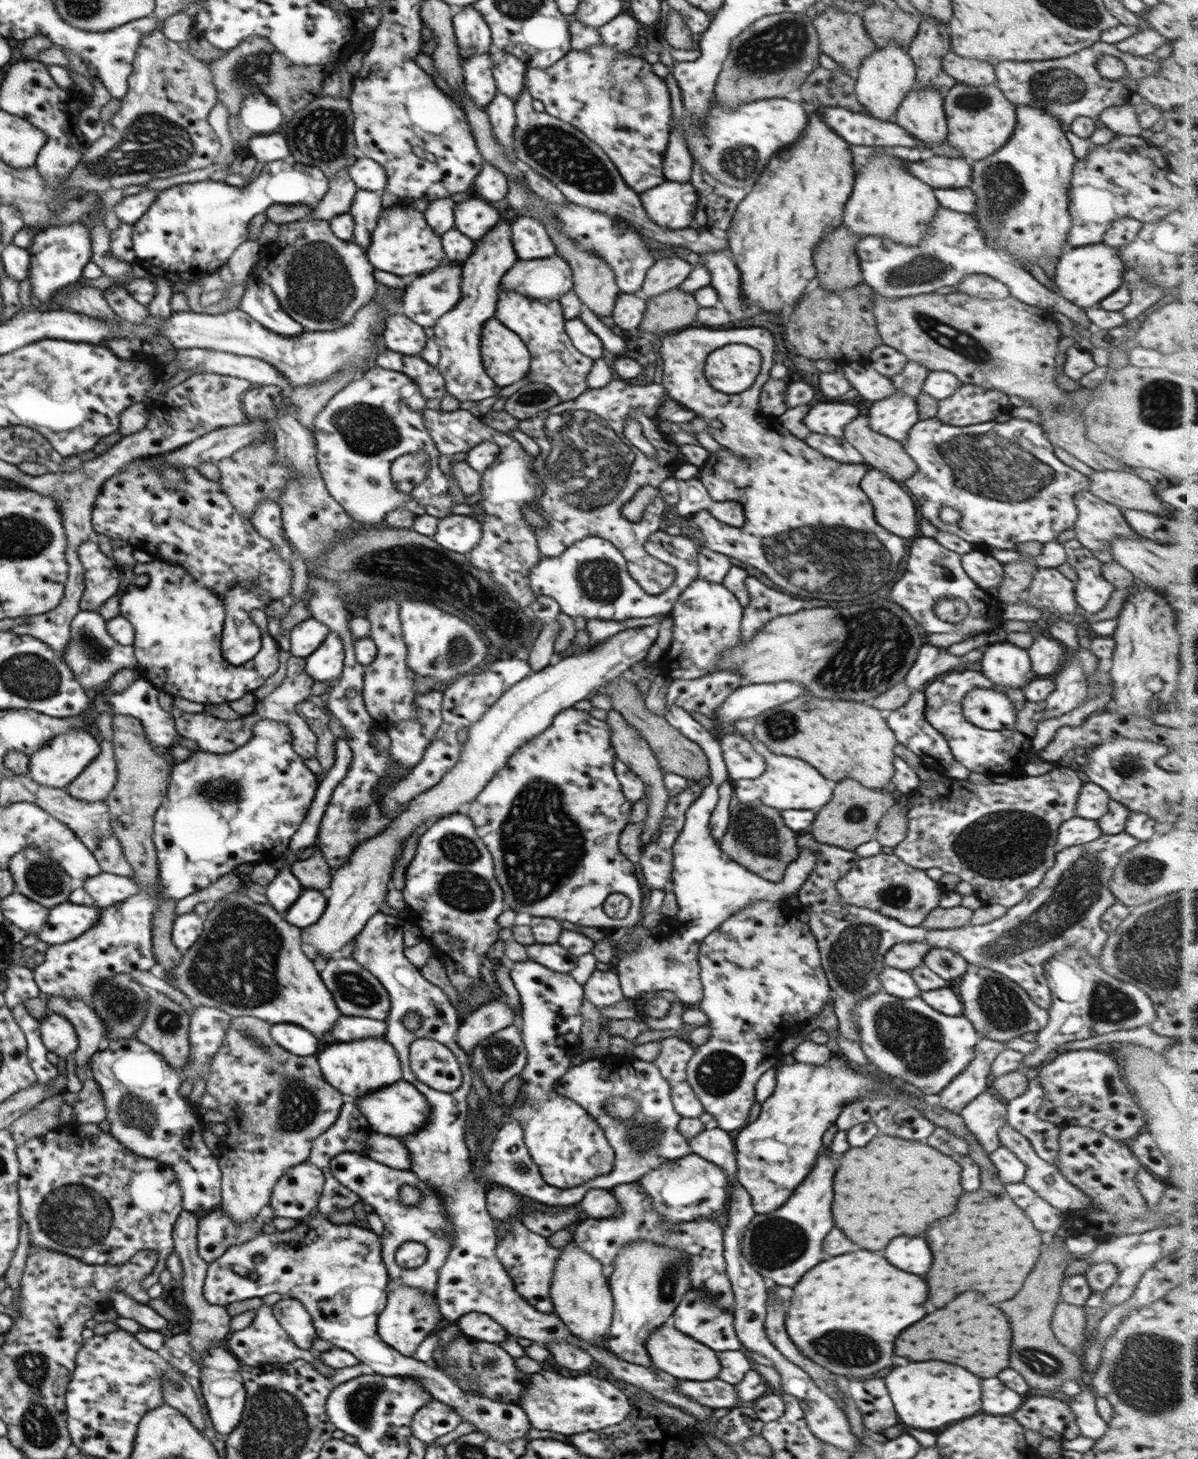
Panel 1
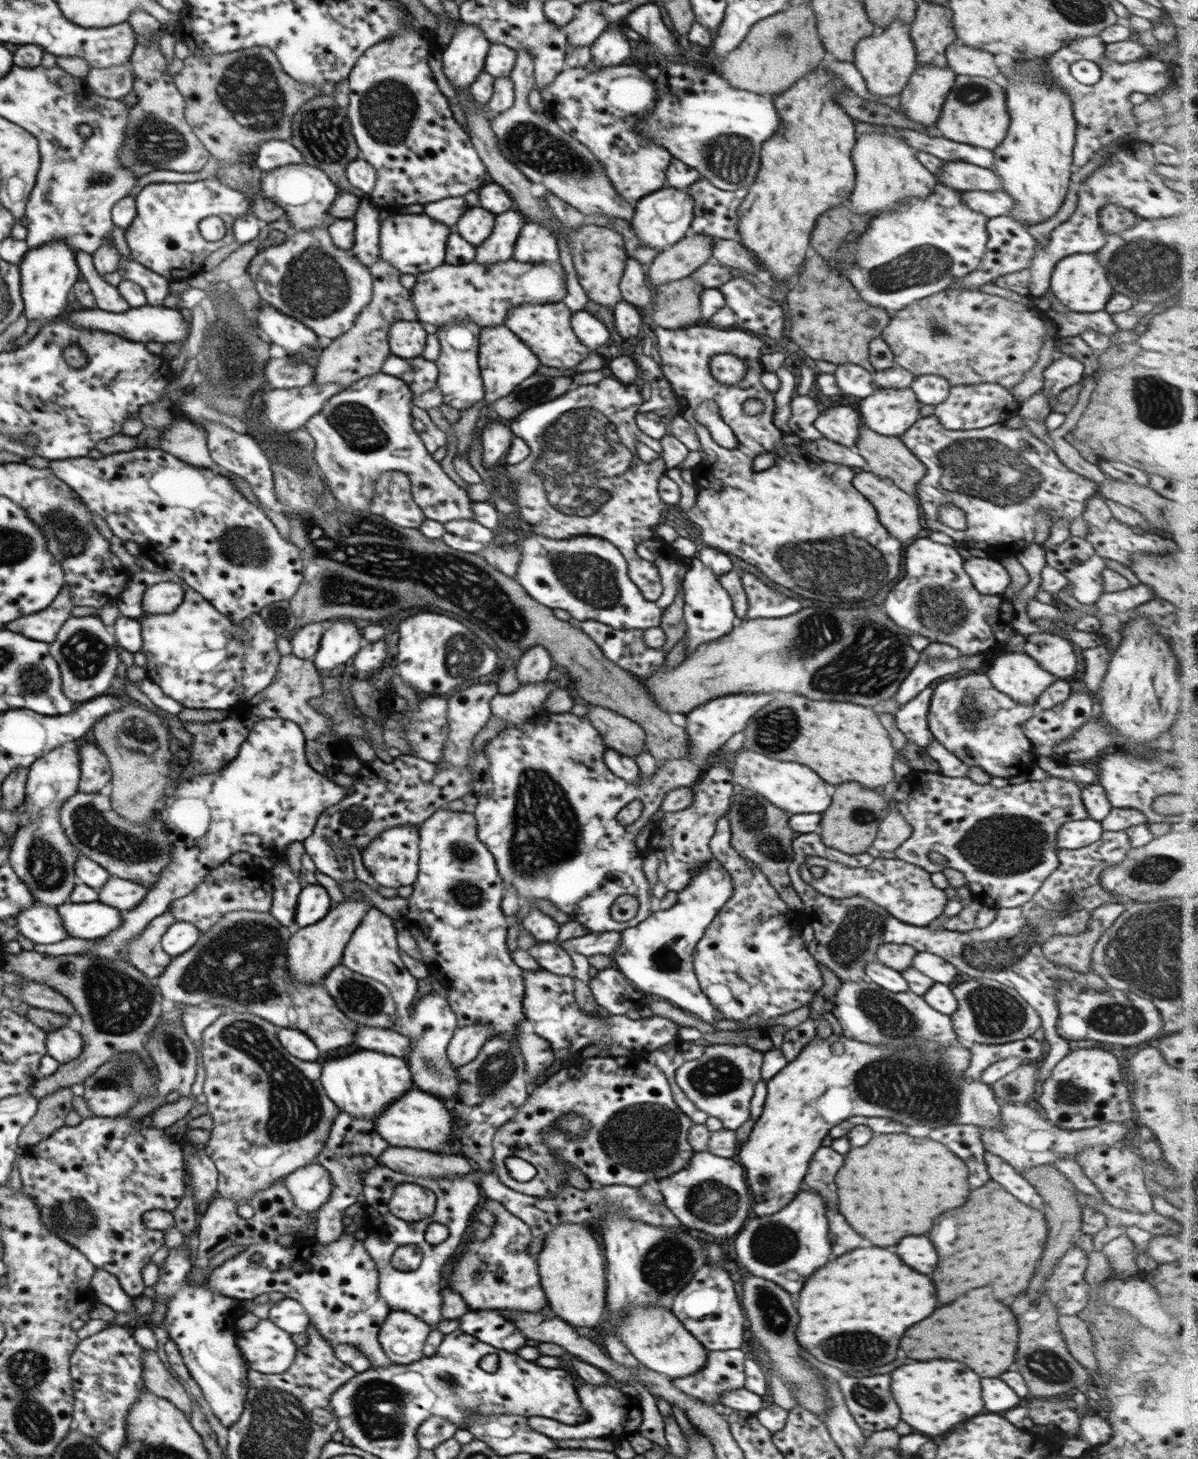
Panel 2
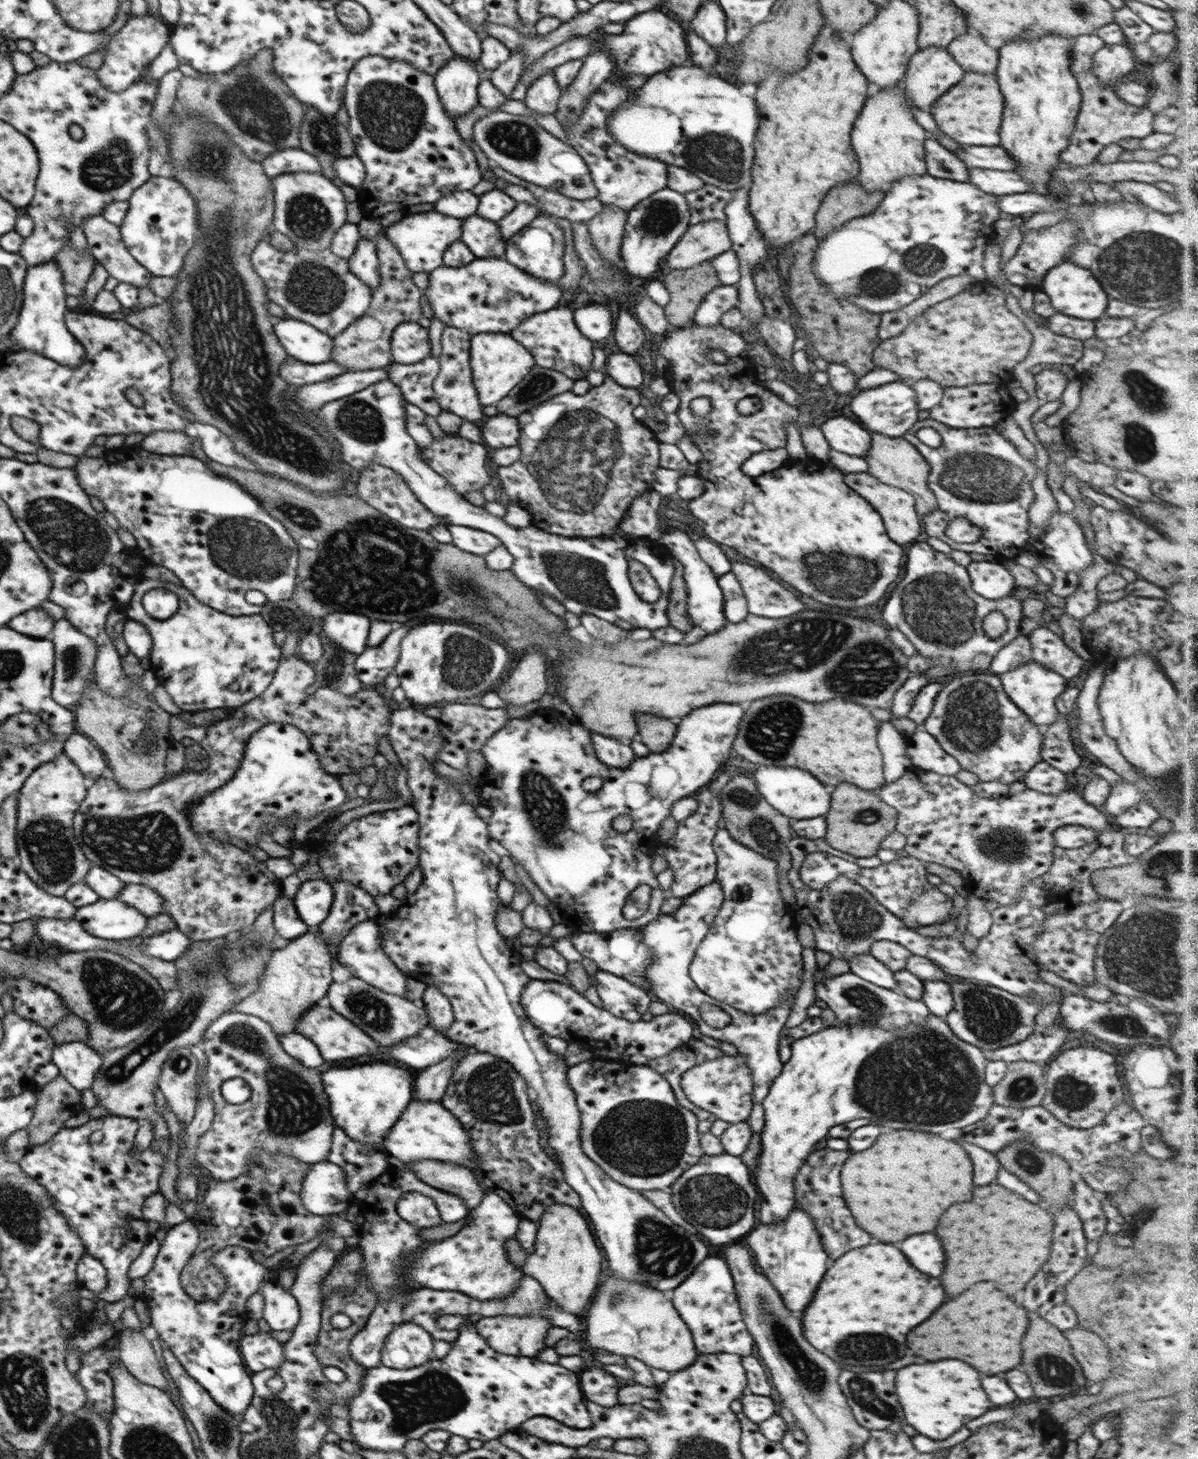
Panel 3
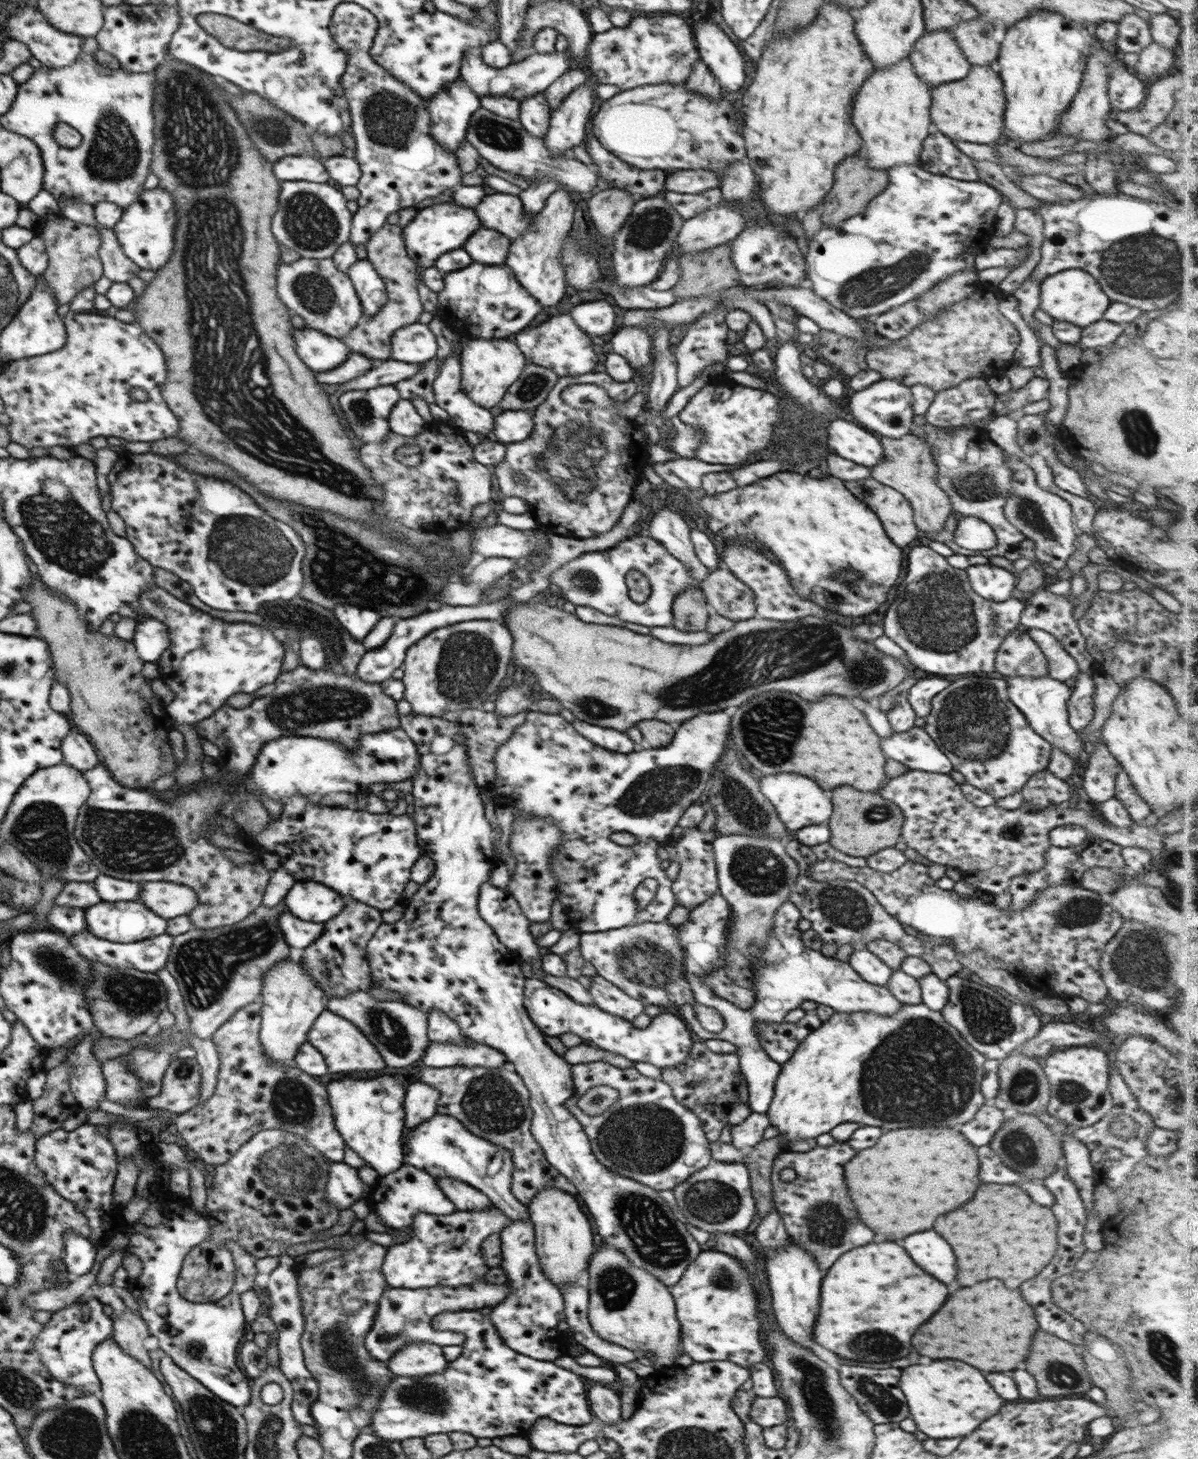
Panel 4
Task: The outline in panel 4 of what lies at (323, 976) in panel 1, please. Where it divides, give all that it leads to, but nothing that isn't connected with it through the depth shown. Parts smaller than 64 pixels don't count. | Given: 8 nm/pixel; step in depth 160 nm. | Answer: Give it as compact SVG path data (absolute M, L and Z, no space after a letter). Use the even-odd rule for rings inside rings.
M355 990L343 996L334 995L326 999L326 1009L332 1014L351 1022L377 1049L385 1066L405 1068L423 1056L430 1043L426 1037L427 1018L421 1010L399 1001L379 1001L373 999L368 990Z

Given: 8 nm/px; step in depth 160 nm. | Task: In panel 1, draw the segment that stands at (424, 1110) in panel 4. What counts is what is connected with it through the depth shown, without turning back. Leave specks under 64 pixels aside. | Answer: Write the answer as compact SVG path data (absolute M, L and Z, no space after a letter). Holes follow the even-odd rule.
M493 1000L481 1005L467 1014L460 1022L455 1036L457 1046L471 1054L482 1040L489 1035L510 1026L515 1020L515 1013L504 1000Z

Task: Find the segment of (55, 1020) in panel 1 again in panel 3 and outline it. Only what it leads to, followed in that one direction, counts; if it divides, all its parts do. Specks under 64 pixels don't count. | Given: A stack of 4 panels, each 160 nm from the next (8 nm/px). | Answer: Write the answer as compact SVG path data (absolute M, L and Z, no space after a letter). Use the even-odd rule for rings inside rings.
M81 1041L66 1042L54 1045L50 1063L58 1068L65 1086L81 1091L90 1088L102 1057Z

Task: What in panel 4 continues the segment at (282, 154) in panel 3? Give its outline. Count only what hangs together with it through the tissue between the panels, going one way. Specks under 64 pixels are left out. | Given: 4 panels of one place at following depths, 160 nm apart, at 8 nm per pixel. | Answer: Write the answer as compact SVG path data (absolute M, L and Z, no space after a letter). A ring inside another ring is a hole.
M289 155L272 162L273 176L278 181L303 180L325 184L328 174L322 160L309 155Z

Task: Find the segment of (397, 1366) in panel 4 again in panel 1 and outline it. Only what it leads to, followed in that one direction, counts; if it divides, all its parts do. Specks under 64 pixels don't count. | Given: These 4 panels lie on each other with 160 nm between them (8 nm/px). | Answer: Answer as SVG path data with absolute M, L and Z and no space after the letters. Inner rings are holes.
M409 1286L389 1287L386 1303L383 1310L378 1314L376 1331L380 1339L405 1357L411 1357L417 1345L430 1335L438 1321L442 1319L437 1308L435 1296L428 1296L420 1288Z

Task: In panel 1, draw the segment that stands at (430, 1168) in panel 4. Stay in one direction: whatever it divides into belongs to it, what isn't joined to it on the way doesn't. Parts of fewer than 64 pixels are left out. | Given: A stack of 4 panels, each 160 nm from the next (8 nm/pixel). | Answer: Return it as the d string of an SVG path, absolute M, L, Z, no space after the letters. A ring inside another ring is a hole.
M398 1080L389 1086L364 1094L360 1098L356 1098L354 1104L369 1123L373 1132L396 1139L419 1130L430 1120L430 1106L425 1097L413 1085L403 1080Z

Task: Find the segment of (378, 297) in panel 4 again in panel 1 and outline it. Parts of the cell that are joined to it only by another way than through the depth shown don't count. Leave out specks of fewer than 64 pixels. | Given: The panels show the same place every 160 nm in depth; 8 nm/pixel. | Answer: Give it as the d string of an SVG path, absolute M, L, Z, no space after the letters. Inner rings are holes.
M357 189L348 213L353 221L352 241L364 250L369 246L371 233L377 224L381 207L381 193Z

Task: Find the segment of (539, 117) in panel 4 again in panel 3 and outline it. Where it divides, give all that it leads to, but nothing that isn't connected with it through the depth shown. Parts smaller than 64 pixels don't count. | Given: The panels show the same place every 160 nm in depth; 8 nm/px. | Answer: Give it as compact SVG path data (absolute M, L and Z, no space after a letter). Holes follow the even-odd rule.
M547 71L527 87L522 102L535 114L553 115L562 91L555 82L554 71Z

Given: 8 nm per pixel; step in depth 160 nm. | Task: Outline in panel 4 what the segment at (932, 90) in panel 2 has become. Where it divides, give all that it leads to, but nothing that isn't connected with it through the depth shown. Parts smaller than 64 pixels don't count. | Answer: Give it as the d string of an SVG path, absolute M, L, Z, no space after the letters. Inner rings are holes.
M925 31L913 43L908 60L916 76L932 88L961 80L971 68L951 31Z

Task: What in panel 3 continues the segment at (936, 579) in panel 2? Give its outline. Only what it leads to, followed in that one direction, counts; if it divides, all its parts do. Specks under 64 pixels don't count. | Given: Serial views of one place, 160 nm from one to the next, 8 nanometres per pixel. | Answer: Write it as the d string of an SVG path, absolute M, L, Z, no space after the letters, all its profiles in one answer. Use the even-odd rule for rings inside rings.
M914 542L911 548L905 552L905 574L901 582L895 586L889 594L889 600L885 602L881 610L881 620L886 626L897 628L905 638L912 644L917 654L928 658L930 666L945 666L955 668L961 674L968 670L984 672L990 668L991 659L997 651L1017 638L1019 634L1018 624L1023 618L1021 603L1019 599L1011 595L997 600L987 600L975 594L970 587L970 578L965 567L955 563L949 555L945 555L923 542ZM993 610L1001 612L1007 620L1007 630L995 639L989 639L981 629L981 619Z

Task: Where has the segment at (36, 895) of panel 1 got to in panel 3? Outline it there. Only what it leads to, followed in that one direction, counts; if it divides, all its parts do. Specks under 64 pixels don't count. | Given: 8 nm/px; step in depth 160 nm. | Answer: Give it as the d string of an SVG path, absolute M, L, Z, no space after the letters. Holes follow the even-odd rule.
M63 753L58 754L49 762L42 762L28 777L25 777L21 788L16 794L16 833L17 862L20 869L38 888L51 894L63 897L67 888L77 884L90 870L91 863L82 854L79 845L72 837L72 818L80 802L85 798L87 783L78 771L74 762L71 762Z

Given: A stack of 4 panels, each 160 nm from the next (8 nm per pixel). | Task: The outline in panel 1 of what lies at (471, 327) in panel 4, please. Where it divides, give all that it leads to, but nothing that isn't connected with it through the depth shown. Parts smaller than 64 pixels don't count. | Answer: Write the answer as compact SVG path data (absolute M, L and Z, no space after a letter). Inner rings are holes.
M557 254L549 258L536 259L535 261L516 260L500 278L498 295L502 290L513 290L521 296L542 300L558 300L572 288L572 274L569 265ZM439 264L431 271L415 277L402 292L401 314L423 328L431 328L435 321L451 310L461 296L461 269Z

